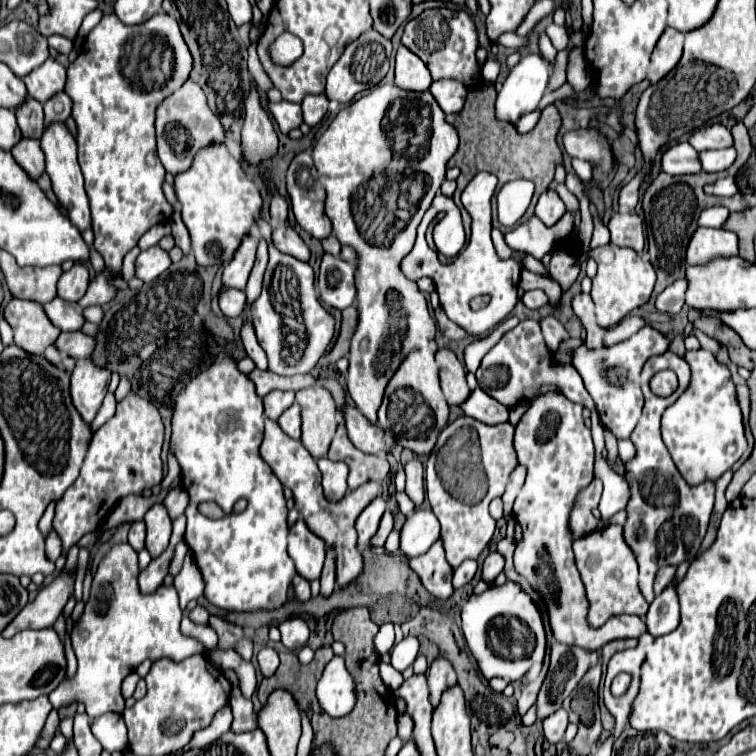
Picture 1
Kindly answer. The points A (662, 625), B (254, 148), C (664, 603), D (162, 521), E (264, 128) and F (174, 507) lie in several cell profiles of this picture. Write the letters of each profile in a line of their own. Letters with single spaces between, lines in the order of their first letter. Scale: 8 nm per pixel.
A C
B E
D
F

